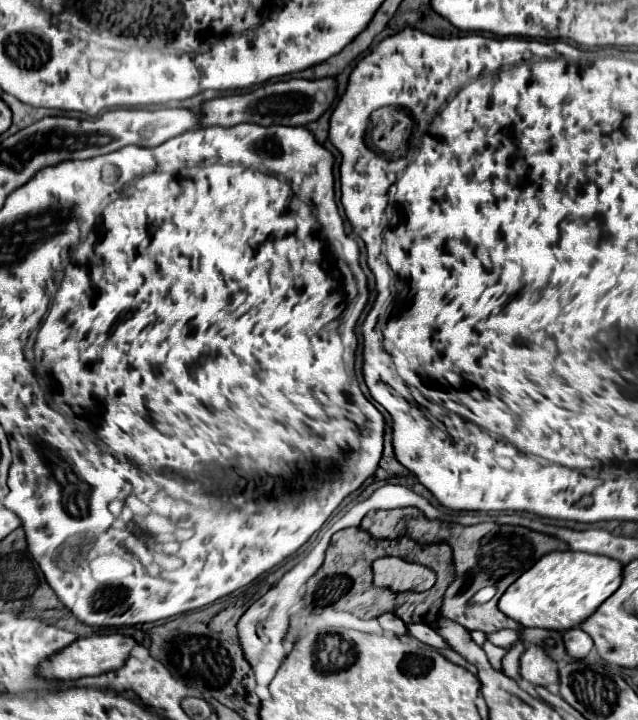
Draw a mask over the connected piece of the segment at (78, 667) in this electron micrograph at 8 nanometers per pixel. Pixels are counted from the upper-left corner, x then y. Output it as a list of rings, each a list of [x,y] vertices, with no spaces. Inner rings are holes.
[[[91,635],[73,641],[65,651],[57,651],[49,663],[41,663],[41,675],[45,675],[47,681],[75,681],[87,675],[101,675],[113,669],[119,669],[125,659],[129,657],[129,651],[135,647],[135,641],[125,635]]]

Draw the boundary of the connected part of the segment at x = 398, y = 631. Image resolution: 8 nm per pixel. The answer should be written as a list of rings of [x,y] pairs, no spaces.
[[[383,613],[383,615],[377,617],[377,621],[379,621],[379,625],[381,625],[385,631],[391,631],[391,633],[397,635],[397,637],[407,635],[405,623],[403,623],[397,615],[393,615],[393,613]]]

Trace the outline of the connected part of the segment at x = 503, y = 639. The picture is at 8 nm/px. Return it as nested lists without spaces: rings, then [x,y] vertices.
[[[503,629],[503,631],[486,635],[493,645],[499,645],[499,647],[505,647],[505,649],[511,647],[517,641],[517,631],[511,631],[511,629]]]

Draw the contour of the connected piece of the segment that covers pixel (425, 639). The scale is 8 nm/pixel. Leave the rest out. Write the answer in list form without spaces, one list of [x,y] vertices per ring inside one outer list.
[[[409,623],[407,627],[409,627],[409,635],[415,637],[415,639],[419,639],[421,643],[427,643],[427,645],[437,647],[437,649],[447,647],[447,643],[445,643],[445,641],[431,629],[431,627],[421,625],[421,623]]]

